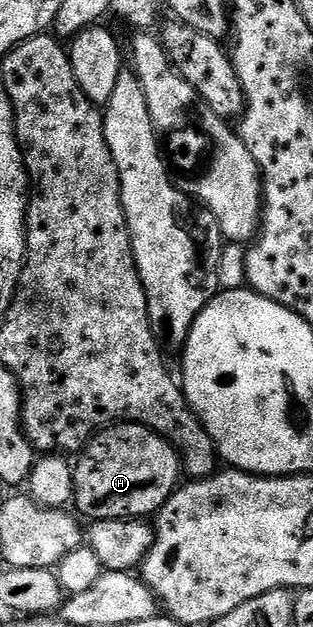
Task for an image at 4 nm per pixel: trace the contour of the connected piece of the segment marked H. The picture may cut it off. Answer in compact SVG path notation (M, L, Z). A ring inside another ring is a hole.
M117 424L98 433L76 459L73 471L75 506L89 520L144 519L149 516L145 514L153 516L160 511L178 489L182 478L181 455L169 441L145 426Z

